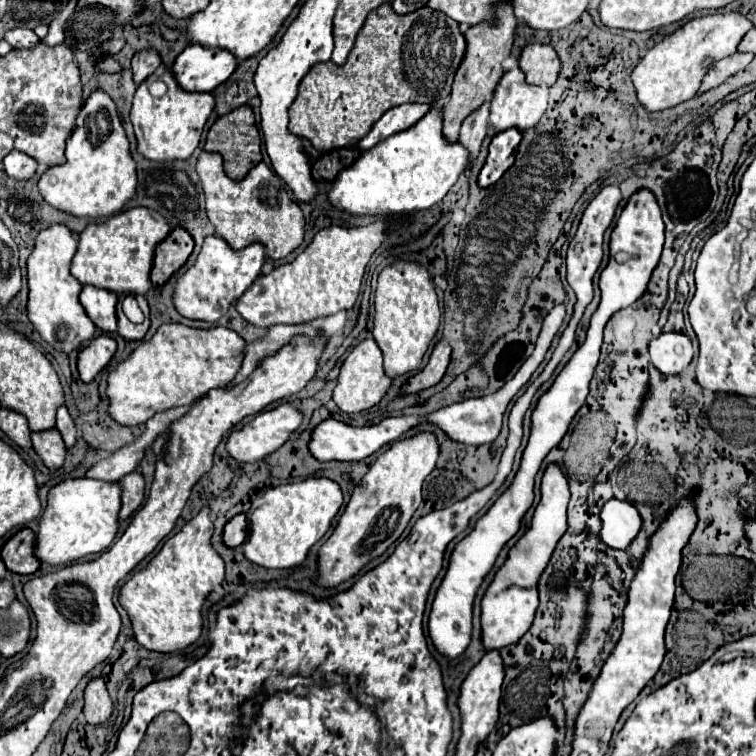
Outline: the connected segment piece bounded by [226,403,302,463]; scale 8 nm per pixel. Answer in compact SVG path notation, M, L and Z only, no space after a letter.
M288 403L278 405L274 409L268 409L268 411L262 411L248 425L244 425L244 427L240 427L228 435L226 451L232 455L232 459L236 459L240 463L260 461L266 455L274 453L280 445L284 445L286 439L290 437L290 433L298 429L300 421L302 421L302 413L294 405L288 405Z

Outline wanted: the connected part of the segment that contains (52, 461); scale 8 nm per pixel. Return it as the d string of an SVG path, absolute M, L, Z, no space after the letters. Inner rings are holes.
M56 427L50 431L32 431L32 445L50 469L62 467L64 455L66 455L66 445Z

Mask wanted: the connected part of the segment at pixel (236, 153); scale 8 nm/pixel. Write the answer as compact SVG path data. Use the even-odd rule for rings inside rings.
M250 105L246 107L238 107L234 109L230 115L222 115L214 121L214 125L208 131L208 139L204 149L206 151L216 151L224 157L224 171L228 173L228 177L232 179L242 179L256 163L262 161L262 151L260 151L260 133L254 121L254 113L250 109Z

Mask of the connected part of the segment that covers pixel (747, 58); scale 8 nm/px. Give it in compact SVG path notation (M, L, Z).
M736 51L736 55L728 55L726 59L720 59L718 63L714 63L714 67L706 73L706 77L702 79L702 87L698 93L704 93L708 89L714 89L718 87L720 83L724 83L730 75L738 73L740 69L744 69L750 61L754 59L754 55L746 55L746 53L740 53Z

